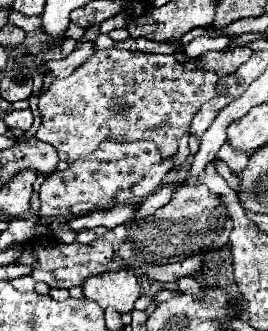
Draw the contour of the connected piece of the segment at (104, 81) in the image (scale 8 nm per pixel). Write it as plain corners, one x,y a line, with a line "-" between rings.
125,49
97,51
87,59
73,75
55,79
47,93
39,97
39,111
43,113
41,127
35,137
53,145
57,151
65,151
71,161
95,151
101,141
153,141
163,155
175,155
179,139
187,133
199,107
215,97
215,85
219,77
213,71
187,71
175,61
173,55
155,55

